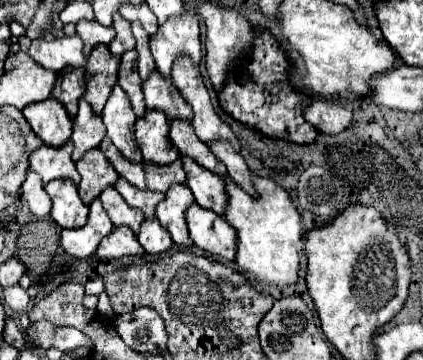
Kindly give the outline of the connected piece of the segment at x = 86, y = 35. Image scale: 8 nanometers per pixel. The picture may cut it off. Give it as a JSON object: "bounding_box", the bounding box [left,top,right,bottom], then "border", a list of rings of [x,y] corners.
{"bounding_box":[76,20,114,56],"border":[[[82,20],[76,24],[76,34],[84,40],[84,56],[88,56],[96,44],[110,44],[110,40],[114,38],[114,28],[102,26],[96,20]]]}

